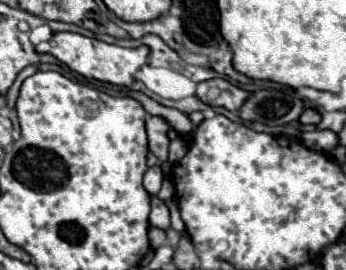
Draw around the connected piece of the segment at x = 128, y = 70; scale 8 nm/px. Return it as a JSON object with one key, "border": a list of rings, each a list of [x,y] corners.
{"border":[[[56,32],[48,42],[40,42],[36,52],[52,54],[60,62],[64,62],[70,70],[82,74],[84,78],[94,78],[100,82],[112,82],[116,86],[132,86],[134,74],[148,62],[148,48],[122,48],[116,44],[106,44],[96,38],[86,38],[74,32]]]}

